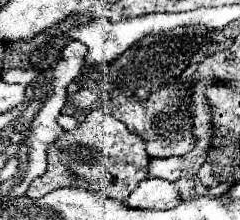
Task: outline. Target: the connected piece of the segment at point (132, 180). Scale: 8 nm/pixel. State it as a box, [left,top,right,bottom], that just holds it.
[27,108,149,202]

